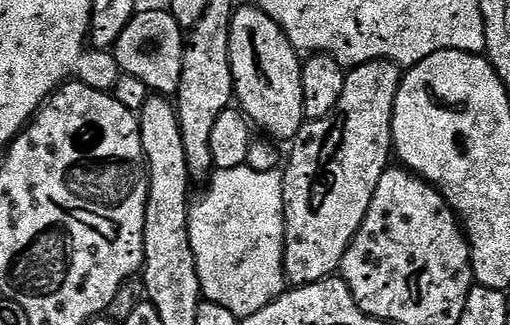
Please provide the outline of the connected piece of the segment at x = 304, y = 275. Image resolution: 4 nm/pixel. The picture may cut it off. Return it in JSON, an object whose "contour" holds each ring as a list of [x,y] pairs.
{"contour":[[[370,61],[356,65],[345,76],[345,87],[337,107],[325,119],[307,121],[290,142],[291,158],[286,158],[283,174],[283,275],[292,286],[312,285],[328,280],[331,273],[343,264],[343,256],[357,235],[369,203],[373,203],[373,191],[381,183],[381,175],[389,168],[393,157],[391,124],[393,107],[401,80],[401,69],[392,61]]]}

